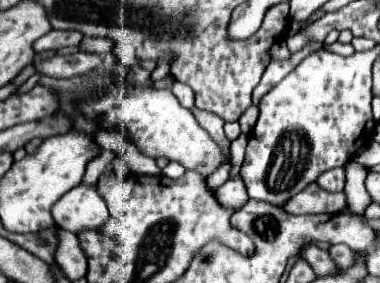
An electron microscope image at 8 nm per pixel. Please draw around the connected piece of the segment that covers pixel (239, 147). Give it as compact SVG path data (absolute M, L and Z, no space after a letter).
M241 134L235 141L231 142L231 158L232 158L232 170L230 178L240 173L240 168L245 156L245 150L248 144L248 136Z

